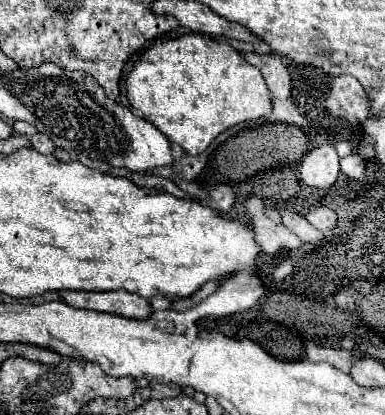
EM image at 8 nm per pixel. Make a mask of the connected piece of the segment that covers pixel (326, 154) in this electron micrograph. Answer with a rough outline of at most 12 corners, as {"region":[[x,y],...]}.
{"region":[[331,143],[309,149],[301,179],[327,189],[337,181],[339,157]]}

